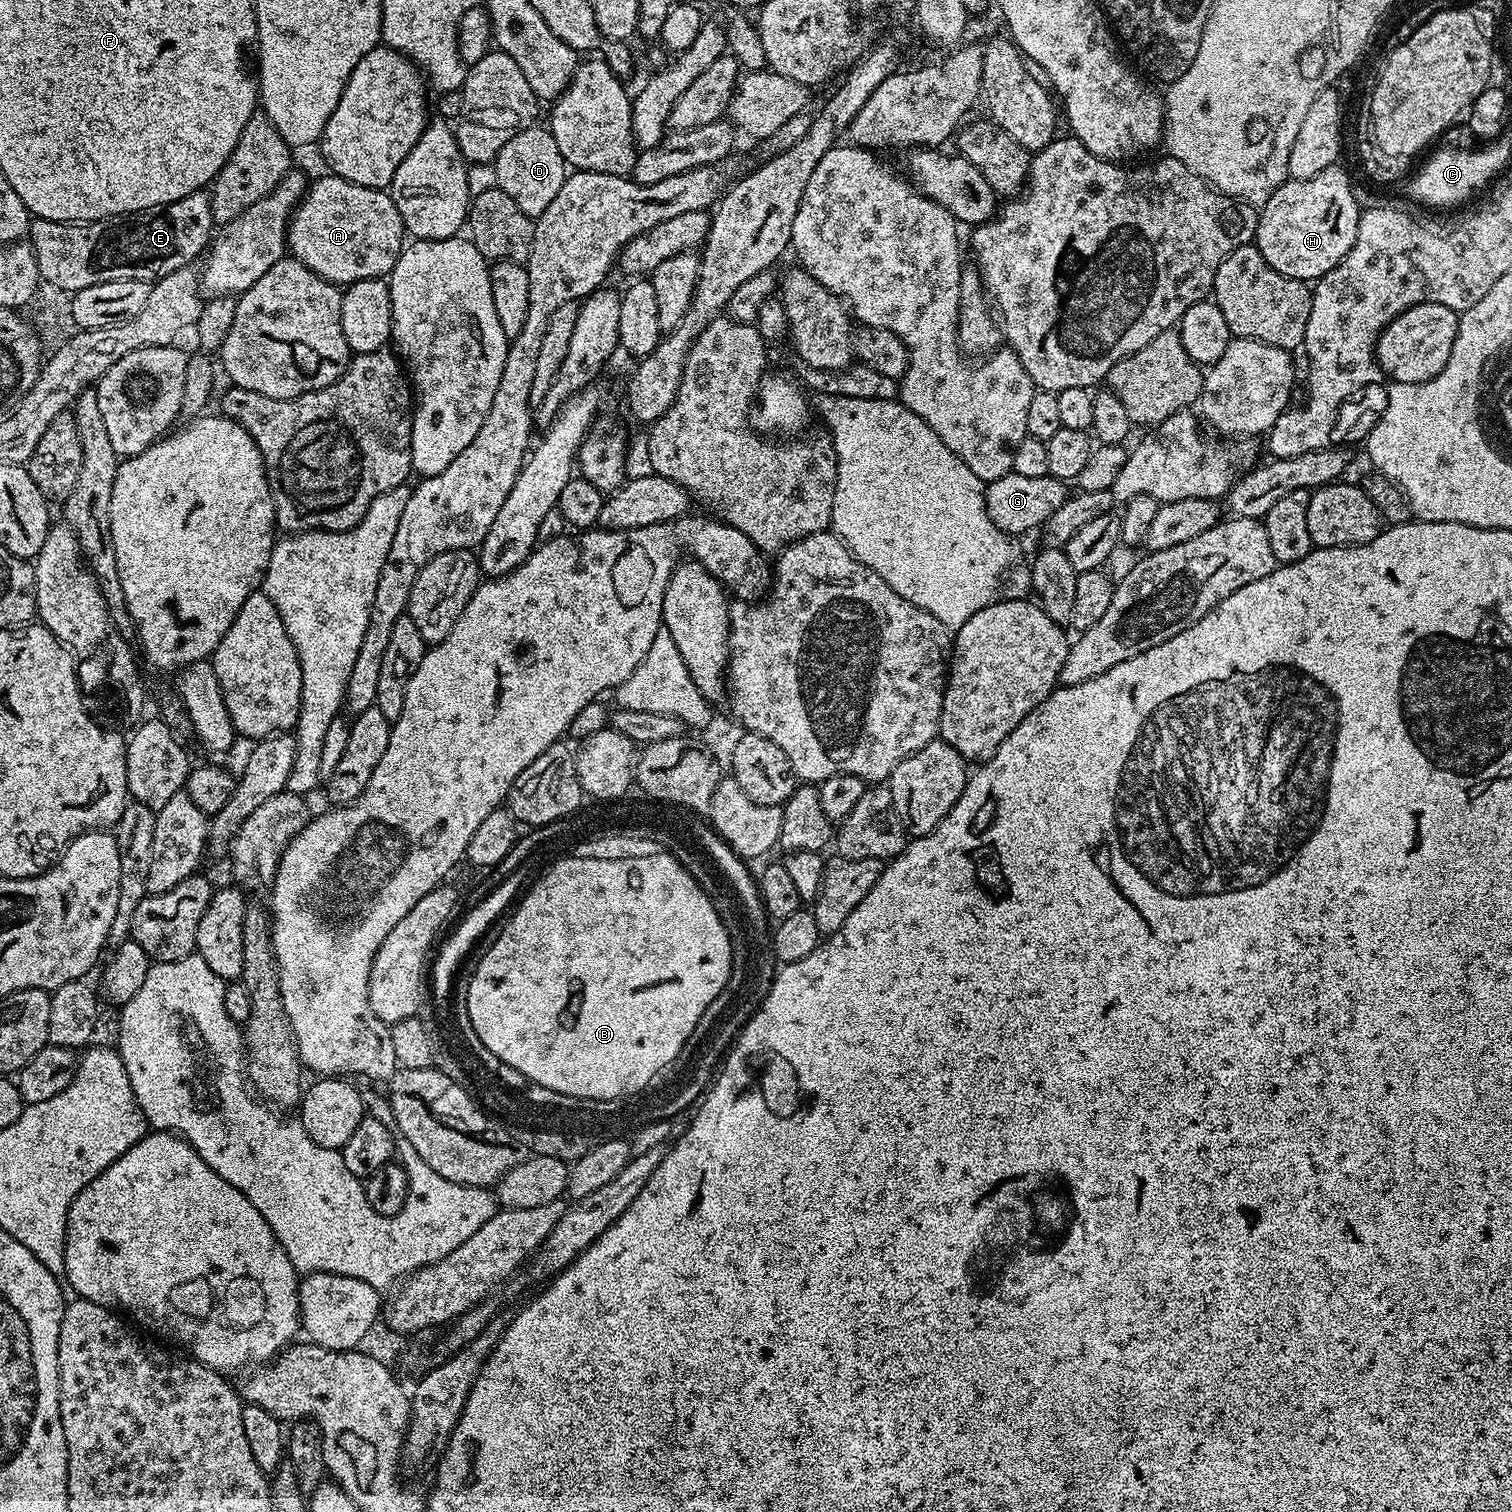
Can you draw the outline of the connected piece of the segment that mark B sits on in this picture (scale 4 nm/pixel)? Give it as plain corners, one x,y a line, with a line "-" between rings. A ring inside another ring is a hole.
657,854
649,861
568,861
549,863
548,873
519,897
520,905
500,932
500,937
484,952
468,980
468,1009
466,1015
476,1032
479,1047
494,1054
506,1066
518,1070
529,1084
546,1086
578,1099
610,1100
615,1096
630,1096
645,1091
644,1087
679,1057
694,1032
696,1023
707,1007
720,994
731,976
731,940
712,900
698,881
684,867
675,867
672,860

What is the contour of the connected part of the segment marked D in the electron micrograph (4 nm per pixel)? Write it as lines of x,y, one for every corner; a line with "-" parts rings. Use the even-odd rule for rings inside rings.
533,126
516,132
506,146
497,154
496,187
514,198
518,210
530,217
538,217
558,195
566,177
566,165
562,158
562,150
558,150
558,142
554,142
551,131
547,127

